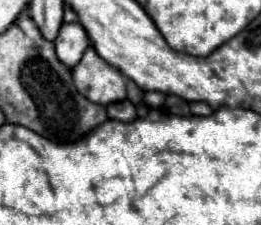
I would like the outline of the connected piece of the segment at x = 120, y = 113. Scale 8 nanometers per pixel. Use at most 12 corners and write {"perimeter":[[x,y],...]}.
{"perimeter":[[129,100],[107,106],[107,116],[133,122],[137,110]]}

